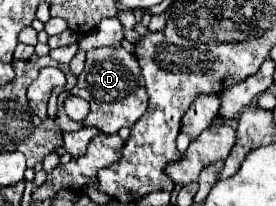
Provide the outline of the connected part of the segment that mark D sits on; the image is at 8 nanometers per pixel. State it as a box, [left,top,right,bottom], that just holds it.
[58,47,148,133]

